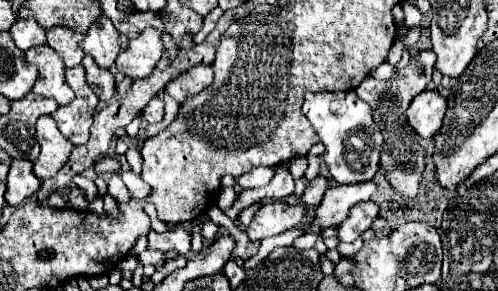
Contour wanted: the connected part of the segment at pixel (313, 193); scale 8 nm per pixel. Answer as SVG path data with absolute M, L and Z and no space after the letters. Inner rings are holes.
M318 175L316 179L312 179L312 181L306 185L306 189L304 189L302 205L306 205L306 207L316 207L316 205L322 201L322 195L324 195L326 187L330 187L330 185L332 185L332 181L326 179L326 177L322 177L322 175Z

